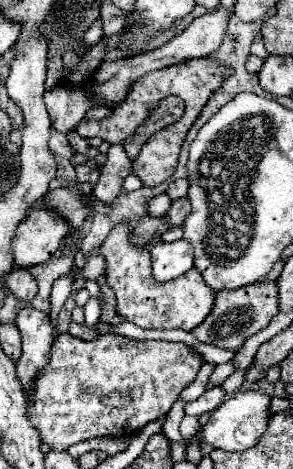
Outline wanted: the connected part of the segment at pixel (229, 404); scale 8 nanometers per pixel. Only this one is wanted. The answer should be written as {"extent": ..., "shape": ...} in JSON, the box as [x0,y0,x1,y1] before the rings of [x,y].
{"extent":[201,390,271,452],"shape":[[[261,390],[237,392],[231,398],[227,398],[215,412],[211,412],[209,422],[201,430],[201,442],[209,442],[213,448],[221,448],[229,452],[241,452],[241,450],[253,448],[263,436],[269,424],[269,418],[271,418],[271,396],[269,394]]]}

